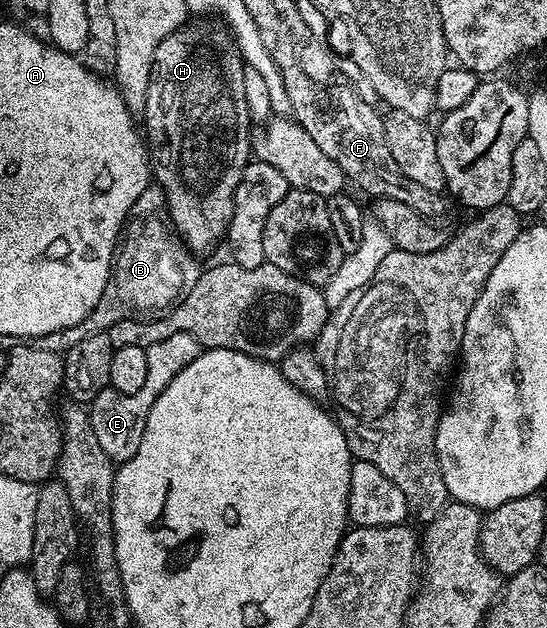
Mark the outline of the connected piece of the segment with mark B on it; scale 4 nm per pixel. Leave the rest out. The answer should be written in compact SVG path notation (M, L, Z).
M150 184L131 204L129 217L121 231L117 249L113 255L113 268L109 272L109 283L99 296L99 304L79 324L66 330L51 332L40 339L41 349L47 352L70 350L79 340L87 340L94 332L107 332L117 322L128 318L138 320L160 316L173 309L182 298L187 297L195 280L199 280L203 266L182 238L171 232L169 209L165 207L165 193L160 186Z

